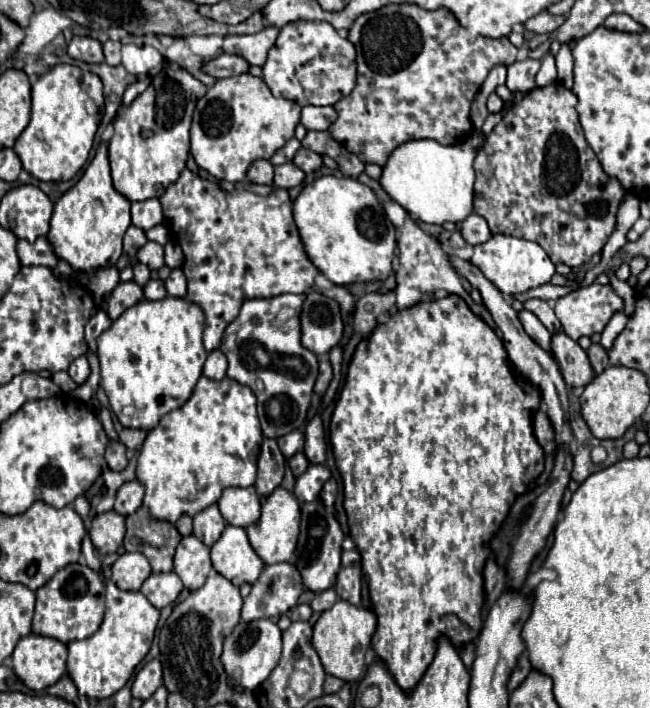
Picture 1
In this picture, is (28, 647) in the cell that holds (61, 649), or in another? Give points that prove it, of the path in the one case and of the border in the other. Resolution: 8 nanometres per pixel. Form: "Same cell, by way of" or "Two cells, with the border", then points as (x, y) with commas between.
Same cell, by way of (48, 653), (27, 650)

